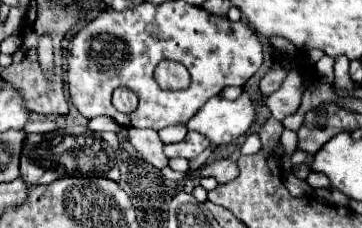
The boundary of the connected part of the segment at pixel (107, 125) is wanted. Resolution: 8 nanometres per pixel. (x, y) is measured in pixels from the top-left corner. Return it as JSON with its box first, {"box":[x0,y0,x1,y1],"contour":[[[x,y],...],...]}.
{"box":[88,117,126,133],"contour":[[[94,117],[94,119],[90,119],[90,123],[88,123],[96,133],[100,133],[100,131],[114,131],[114,133],[120,133],[120,131],[124,131],[126,127],[122,127],[122,125],[118,125],[112,117]]]}

